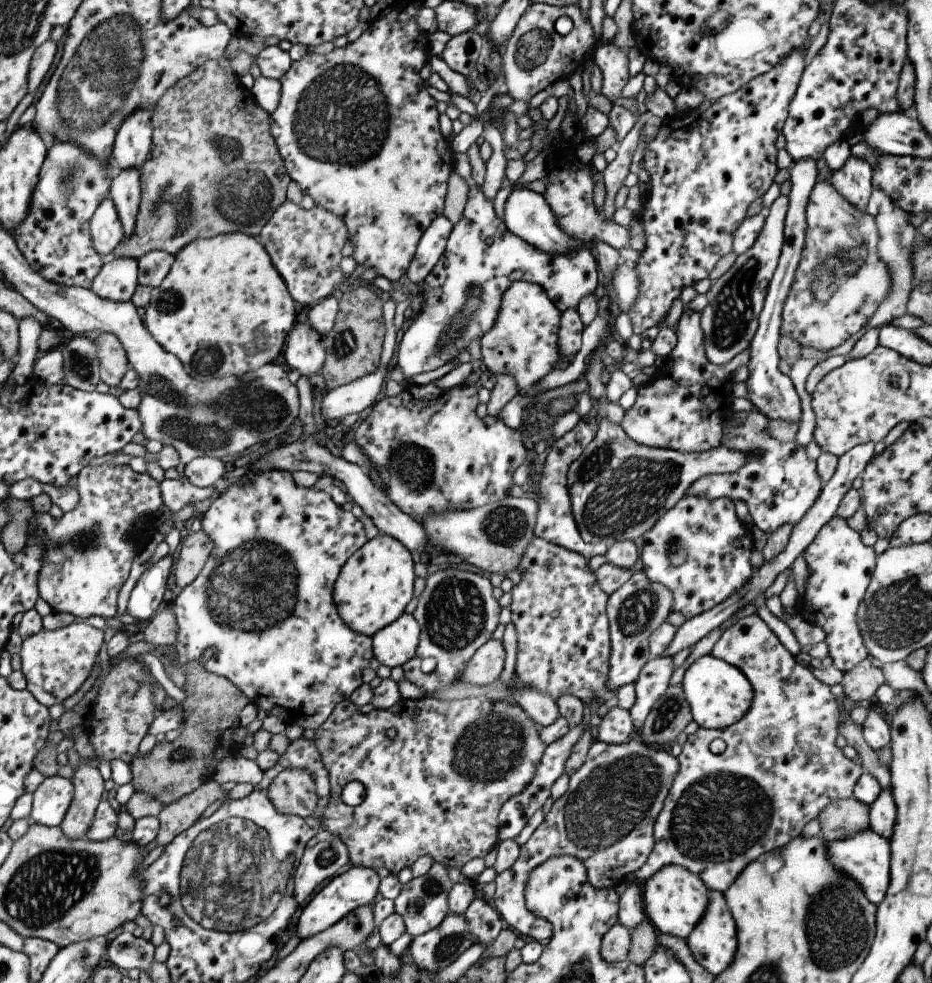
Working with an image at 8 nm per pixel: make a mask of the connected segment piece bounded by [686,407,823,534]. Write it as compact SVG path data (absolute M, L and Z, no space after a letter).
M756 407L750 412L738 414L742 418L742 424L734 424L733 414L730 412L726 422L722 425L722 444L730 450L738 450L744 454L756 454L748 456L746 464L730 474L706 474L690 484L686 490L686 496L696 498L729 498L730 500L742 500L748 506L751 516L751 526L757 526L767 534L773 533L782 524L798 524L802 516L813 506L820 496L823 488L822 480L818 476L817 460L810 460L806 454L806 448L795 440L791 442L779 442L770 436L768 432L769 418L762 414Z

